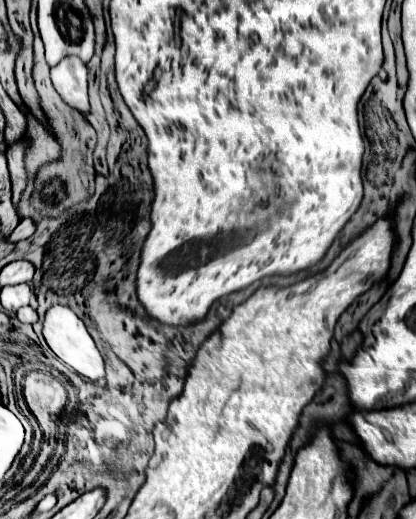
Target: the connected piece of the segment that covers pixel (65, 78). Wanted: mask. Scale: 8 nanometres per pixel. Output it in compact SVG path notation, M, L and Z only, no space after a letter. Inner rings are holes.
M64 57L58 65L52 67L50 71L52 83L60 97L74 109L88 113L88 67L84 61L78 57Z

